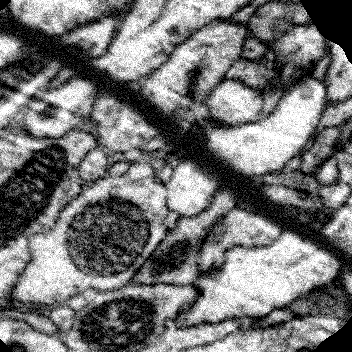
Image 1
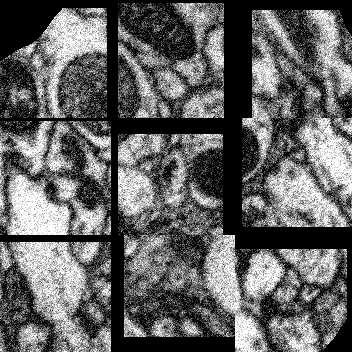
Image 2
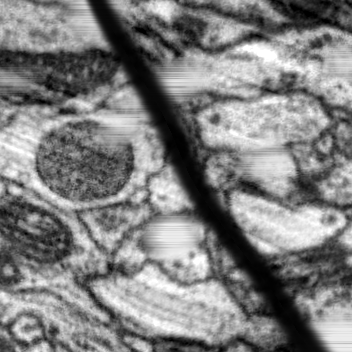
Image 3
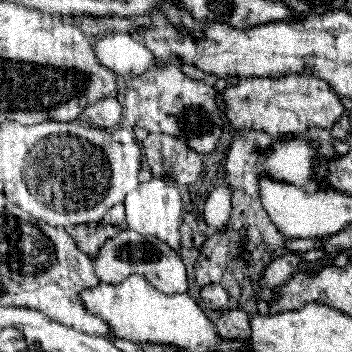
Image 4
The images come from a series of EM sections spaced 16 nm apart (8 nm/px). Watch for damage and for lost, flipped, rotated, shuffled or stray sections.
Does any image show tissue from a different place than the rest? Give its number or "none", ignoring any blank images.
none

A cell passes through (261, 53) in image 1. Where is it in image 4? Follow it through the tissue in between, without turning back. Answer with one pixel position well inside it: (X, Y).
(342, 129)

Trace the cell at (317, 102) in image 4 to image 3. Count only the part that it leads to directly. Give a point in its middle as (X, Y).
(269, 123)

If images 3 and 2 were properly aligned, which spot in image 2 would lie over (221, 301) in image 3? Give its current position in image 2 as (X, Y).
(73, 287)

